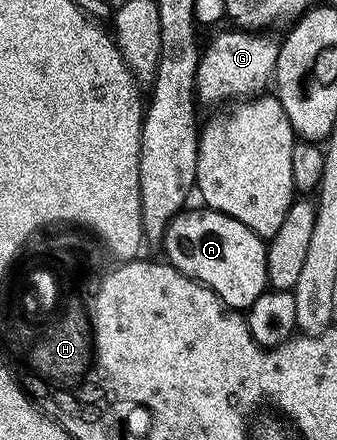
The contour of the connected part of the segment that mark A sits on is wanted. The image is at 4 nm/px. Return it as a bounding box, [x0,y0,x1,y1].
[162,209,268,312]

